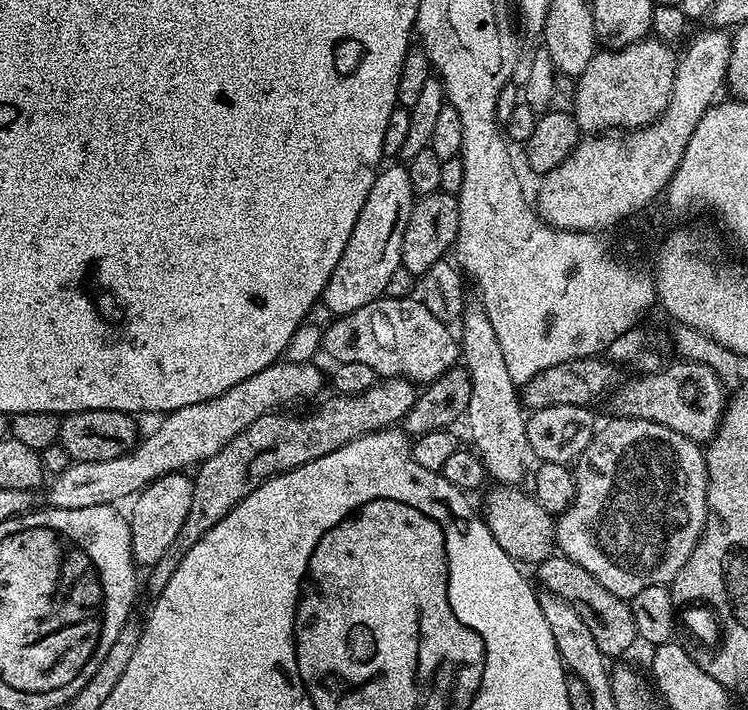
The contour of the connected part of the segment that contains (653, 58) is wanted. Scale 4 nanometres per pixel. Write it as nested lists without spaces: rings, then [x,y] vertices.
[[[645,38],[625,48],[600,50],[594,58],[590,58],[590,66],[586,66],[583,74],[576,79],[575,103],[584,104],[582,128],[588,134],[604,134],[609,130],[631,130],[651,124],[666,110],[670,102],[670,94],[676,77],[678,63],[677,53],[672,53],[671,43],[657,38]]]

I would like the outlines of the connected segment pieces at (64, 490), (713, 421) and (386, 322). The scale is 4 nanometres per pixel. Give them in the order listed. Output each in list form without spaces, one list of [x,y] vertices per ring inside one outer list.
[[[287,358],[281,359],[266,366],[266,370],[258,370],[258,374],[246,378],[246,382],[230,386],[230,390],[226,390],[226,394],[218,394],[218,398],[167,413],[161,419],[164,421],[149,436],[147,433],[131,452],[106,462],[74,462],[70,470],[62,470],[62,474],[51,481],[47,507],[82,510],[86,506],[103,504],[116,506],[121,503],[119,500],[135,497],[147,484],[166,474],[199,466],[206,458],[218,454],[226,442],[238,438],[254,418],[262,418],[262,414],[287,405],[284,404],[287,400],[296,400],[300,395],[314,395],[324,384],[323,374],[314,365],[312,362],[299,364]]]
[[[677,362],[661,372],[648,372],[619,385],[611,393],[611,415],[626,420],[658,422],[678,434],[697,442],[707,442],[724,418],[726,384],[708,365]]]
[[[384,296],[350,314],[335,317],[331,322],[333,324],[329,328],[325,327],[322,332],[322,352],[336,360],[337,365],[362,362],[370,370],[374,370],[377,377],[403,376],[417,386],[427,386],[451,368],[457,367],[458,340],[453,329],[451,332],[448,329],[451,327],[445,321],[434,318],[434,314],[430,314],[430,310],[426,310],[426,306],[419,299],[403,300]]]

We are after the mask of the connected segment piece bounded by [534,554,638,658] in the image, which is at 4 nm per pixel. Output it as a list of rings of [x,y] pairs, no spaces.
[[[553,554],[535,565],[534,572],[547,591],[558,594],[558,598],[570,602],[570,606],[574,606],[574,610],[582,614],[582,622],[590,626],[590,634],[594,634],[594,642],[598,642],[598,650],[602,650],[604,656],[615,658],[630,651],[632,643],[637,643],[634,614],[629,601],[610,594],[610,590],[606,590],[606,586],[602,586],[602,582],[598,582],[594,574],[582,570],[578,562],[562,554]]]

